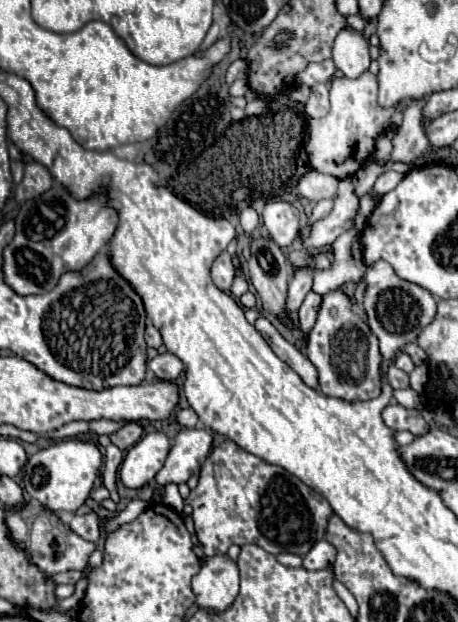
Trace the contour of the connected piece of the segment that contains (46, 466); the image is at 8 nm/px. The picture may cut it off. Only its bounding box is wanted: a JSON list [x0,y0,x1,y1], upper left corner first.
[22,439,102,511]

